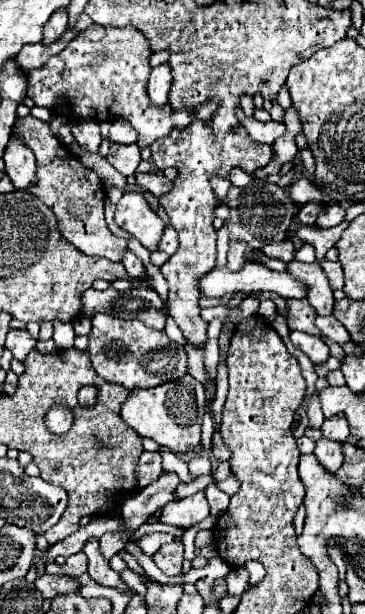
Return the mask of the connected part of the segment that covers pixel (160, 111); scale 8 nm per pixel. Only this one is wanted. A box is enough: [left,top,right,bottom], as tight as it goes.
[28,24,218,146]

